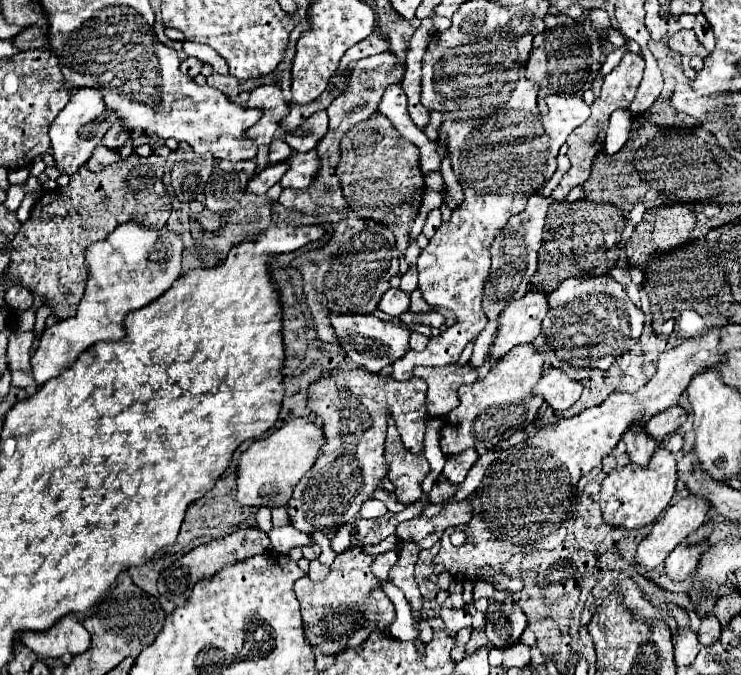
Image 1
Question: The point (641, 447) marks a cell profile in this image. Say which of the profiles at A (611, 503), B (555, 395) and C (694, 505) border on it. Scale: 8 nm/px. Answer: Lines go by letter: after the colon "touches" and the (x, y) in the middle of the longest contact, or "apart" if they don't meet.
A: touches (648, 462)
B: apart
C: apart

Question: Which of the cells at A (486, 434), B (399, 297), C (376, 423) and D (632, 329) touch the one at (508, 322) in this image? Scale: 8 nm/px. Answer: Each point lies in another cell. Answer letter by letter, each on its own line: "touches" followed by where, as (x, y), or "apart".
A: touches (510, 350)
B: apart
C: apart
D: touches (545, 313)

